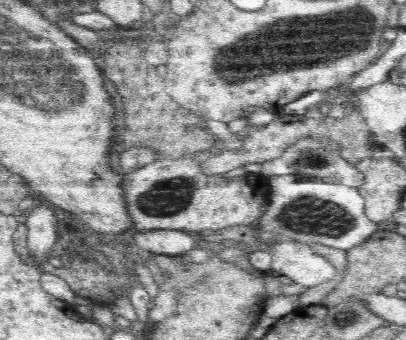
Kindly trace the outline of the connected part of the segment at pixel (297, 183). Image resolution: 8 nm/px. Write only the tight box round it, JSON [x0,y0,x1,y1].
[255,175,375,251]

